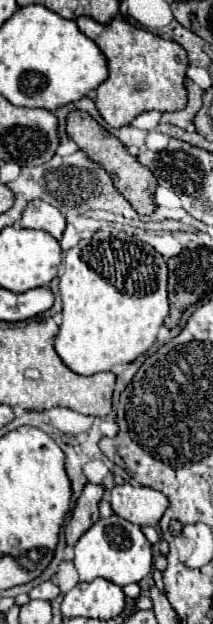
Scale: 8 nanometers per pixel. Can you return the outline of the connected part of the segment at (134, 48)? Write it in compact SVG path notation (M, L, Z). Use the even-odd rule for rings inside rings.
M90 17L76 19L80 31L88 35L106 55L110 77L96 93L96 107L110 127L130 125L140 113L146 111L182 111L188 103L188 91L184 87L188 55L182 45L162 39L160 35L140 29L124 19L112 23L98 23Z

